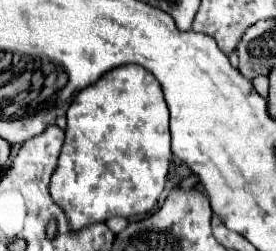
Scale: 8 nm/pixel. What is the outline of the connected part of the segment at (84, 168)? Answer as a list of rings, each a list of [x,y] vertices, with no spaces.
[[[121,65],[103,75],[95,85],[83,89],[67,109],[65,143],[59,165],[51,177],[51,197],[65,209],[71,229],[107,221],[111,215],[131,217],[147,213],[155,207],[165,187],[169,161],[169,109],[165,105],[161,85],[143,67]]]

